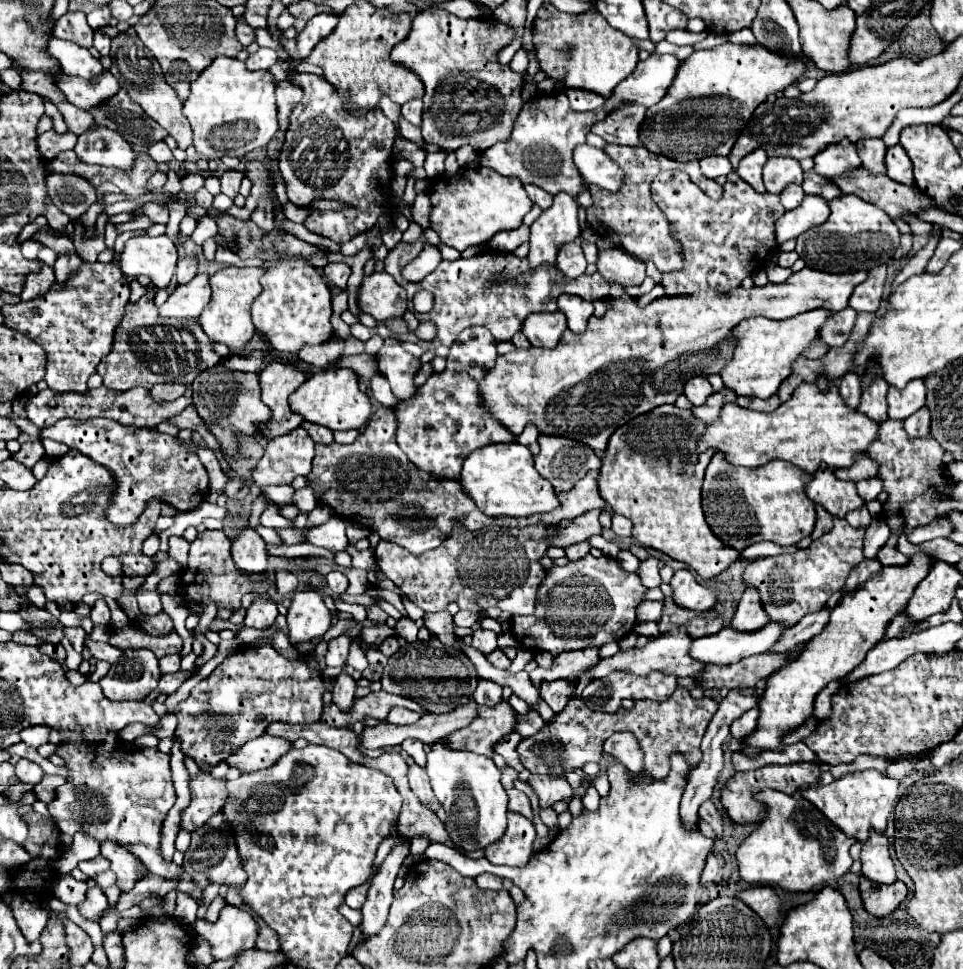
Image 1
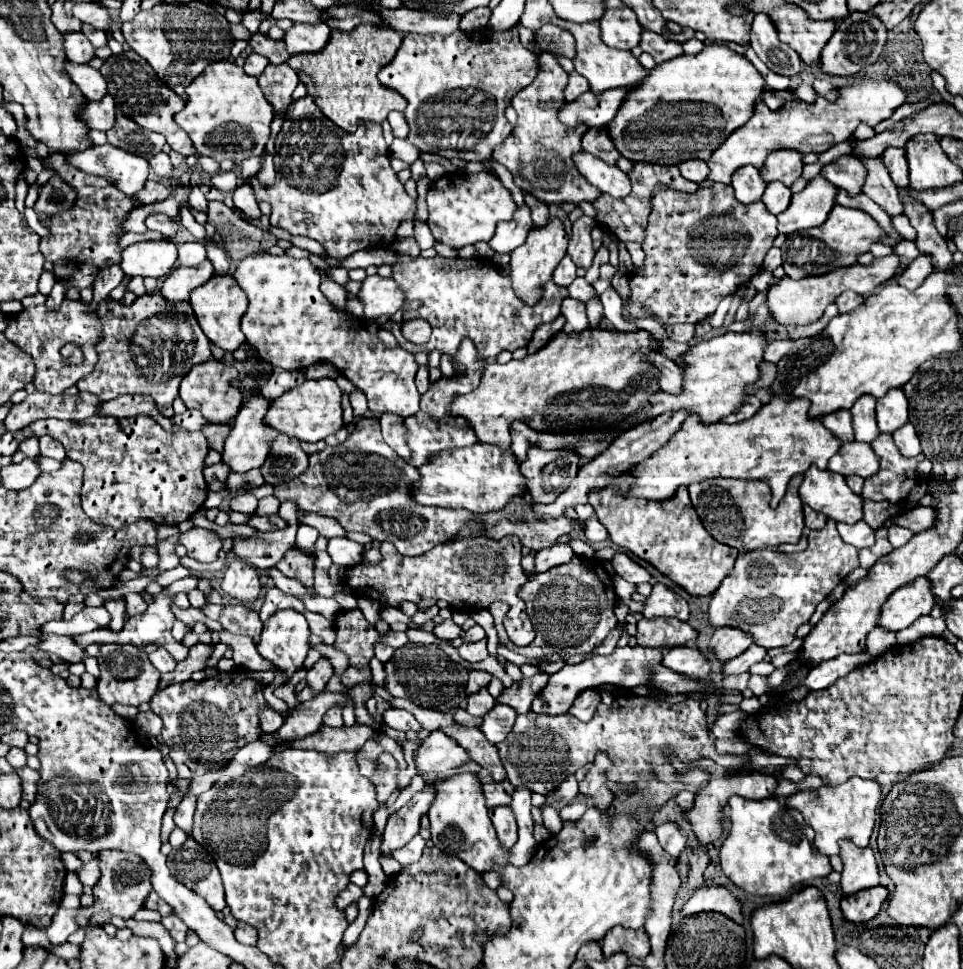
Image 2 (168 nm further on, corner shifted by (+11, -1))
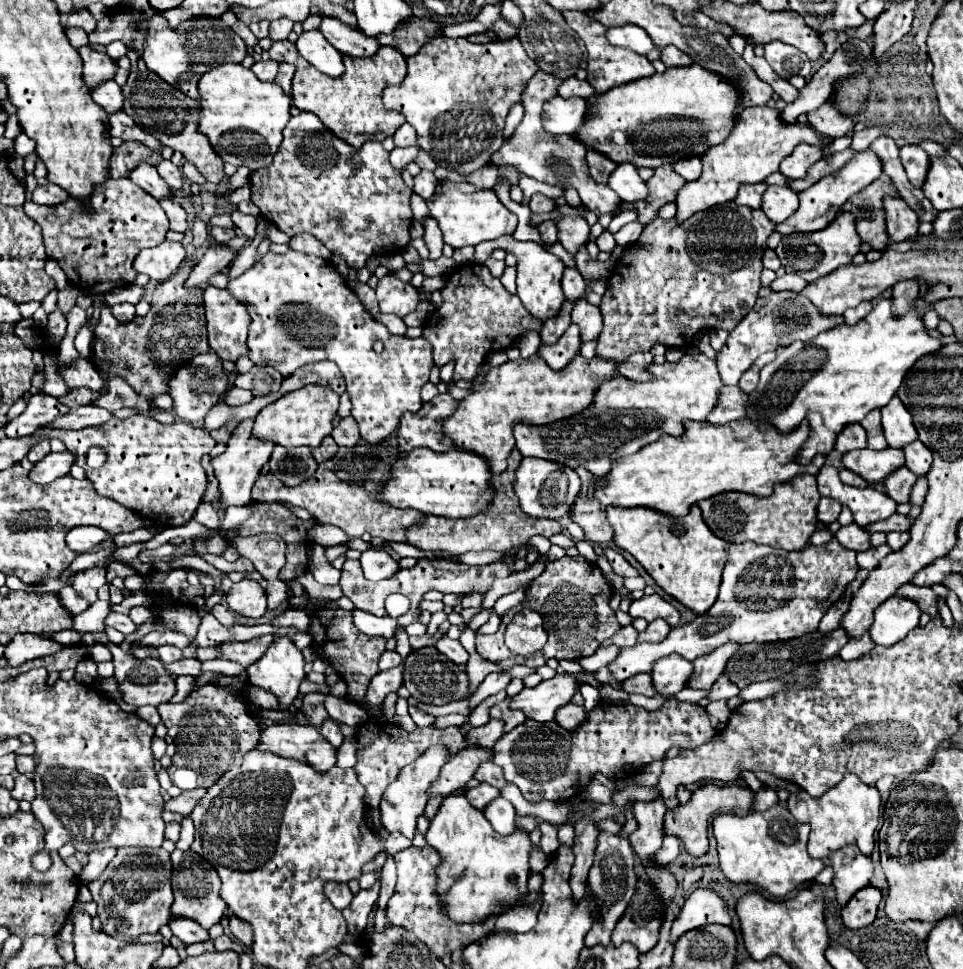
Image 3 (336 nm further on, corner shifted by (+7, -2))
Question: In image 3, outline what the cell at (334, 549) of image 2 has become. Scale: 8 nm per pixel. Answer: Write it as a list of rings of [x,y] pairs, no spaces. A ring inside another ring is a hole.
[[[364,550],[360,556],[360,564],[364,570],[364,576],[368,580],[384,580],[386,576],[392,576],[398,570],[398,562],[392,560],[386,552],[380,550]]]

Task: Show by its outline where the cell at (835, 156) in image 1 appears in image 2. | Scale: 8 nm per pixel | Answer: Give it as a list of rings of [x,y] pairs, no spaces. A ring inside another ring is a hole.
[[[842,155],[838,157],[838,161],[832,161],[826,165],[826,179],[836,183],[850,197],[856,197],[860,195],[862,185],[866,181],[866,167],[862,161],[850,155]]]

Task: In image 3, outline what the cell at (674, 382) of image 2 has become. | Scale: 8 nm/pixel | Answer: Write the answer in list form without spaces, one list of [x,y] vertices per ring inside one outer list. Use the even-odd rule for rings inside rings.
[[[640,352],[640,354],[634,354],[630,358],[626,358],[624,362],[620,362],[618,366],[618,372],[624,376],[624,378],[630,378],[630,380],[650,380],[652,374],[648,372],[646,366],[652,364],[652,354],[650,352]]]

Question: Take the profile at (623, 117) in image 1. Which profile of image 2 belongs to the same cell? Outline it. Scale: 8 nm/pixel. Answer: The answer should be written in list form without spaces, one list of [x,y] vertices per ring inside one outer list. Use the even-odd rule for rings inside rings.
[[[604,127],[600,129],[588,129],[582,137],[582,151],[596,155],[598,159],[604,159],[608,165],[616,165],[620,159],[618,151],[614,149],[614,143]]]

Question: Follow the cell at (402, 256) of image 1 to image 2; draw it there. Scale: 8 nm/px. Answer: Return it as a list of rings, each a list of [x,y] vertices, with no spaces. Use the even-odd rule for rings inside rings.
[[[400,255],[400,263],[392,267],[394,281],[400,283],[404,291],[405,305],[412,300],[422,301],[422,307],[416,311],[405,310],[402,319],[410,321],[412,317],[422,317],[430,323],[432,335],[426,343],[426,349],[438,349],[454,359],[458,351],[458,343],[468,337],[476,343],[482,359],[496,357],[500,351],[514,351],[518,347],[526,347],[532,331],[540,323],[548,323],[558,317],[558,305],[568,297],[566,287],[558,287],[554,281],[544,285],[544,295],[538,305],[530,307],[522,303],[510,285],[510,279],[500,275],[500,271],[486,259],[410,259],[408,255]]]

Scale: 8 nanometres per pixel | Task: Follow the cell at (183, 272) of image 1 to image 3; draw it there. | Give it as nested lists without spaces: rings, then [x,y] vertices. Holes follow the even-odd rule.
[[[196,220],[194,222],[194,228],[192,228],[192,234],[194,234],[194,248],[196,250],[200,250],[202,248],[202,244],[206,242],[206,236],[208,236],[208,228],[206,228],[206,222],[200,222],[200,220]]]

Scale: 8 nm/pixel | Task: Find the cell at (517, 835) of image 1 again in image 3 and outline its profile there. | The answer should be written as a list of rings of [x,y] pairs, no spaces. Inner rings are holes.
[[[498,798],[498,800],[492,800],[486,808],[484,808],[484,816],[490,820],[492,828],[496,832],[500,832],[502,836],[508,836],[516,830],[516,810],[514,806],[504,800],[504,798]]]

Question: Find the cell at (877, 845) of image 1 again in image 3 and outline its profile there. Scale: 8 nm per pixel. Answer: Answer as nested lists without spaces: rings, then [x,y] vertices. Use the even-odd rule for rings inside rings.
[[[854,844],[842,846],[830,858],[834,868],[836,898],[844,906],[860,888],[866,888],[870,884],[870,878],[874,874],[874,864],[872,858],[864,856]]]

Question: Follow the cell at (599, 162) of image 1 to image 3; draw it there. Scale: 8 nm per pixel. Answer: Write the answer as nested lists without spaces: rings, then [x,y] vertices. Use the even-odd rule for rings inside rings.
[[[618,164],[618,168],[608,176],[608,186],[626,202],[642,200],[646,196],[646,184],[638,176],[634,164]]]

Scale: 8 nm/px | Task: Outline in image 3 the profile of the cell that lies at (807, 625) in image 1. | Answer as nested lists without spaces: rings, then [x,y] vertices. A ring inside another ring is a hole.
[[[722,674],[722,676],[714,682],[712,692],[708,694],[708,698],[710,698],[710,700],[728,700],[728,698],[736,696],[738,692],[740,692],[740,690],[730,682],[730,678],[728,678],[726,674]]]

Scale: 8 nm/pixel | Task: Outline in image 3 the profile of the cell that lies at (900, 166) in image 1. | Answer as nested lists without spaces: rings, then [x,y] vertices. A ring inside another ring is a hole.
[[[902,146],[900,158],[902,158],[902,164],[904,164],[904,170],[908,174],[910,184],[920,188],[922,180],[926,178],[926,168],[928,168],[930,156],[918,146]]]

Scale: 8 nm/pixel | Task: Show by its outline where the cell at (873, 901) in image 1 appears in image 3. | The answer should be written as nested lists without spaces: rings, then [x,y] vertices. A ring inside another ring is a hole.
[[[866,886],[858,890],[850,902],[842,908],[842,920],[846,928],[864,928],[874,922],[878,904],[882,900],[882,892],[874,886]]]

